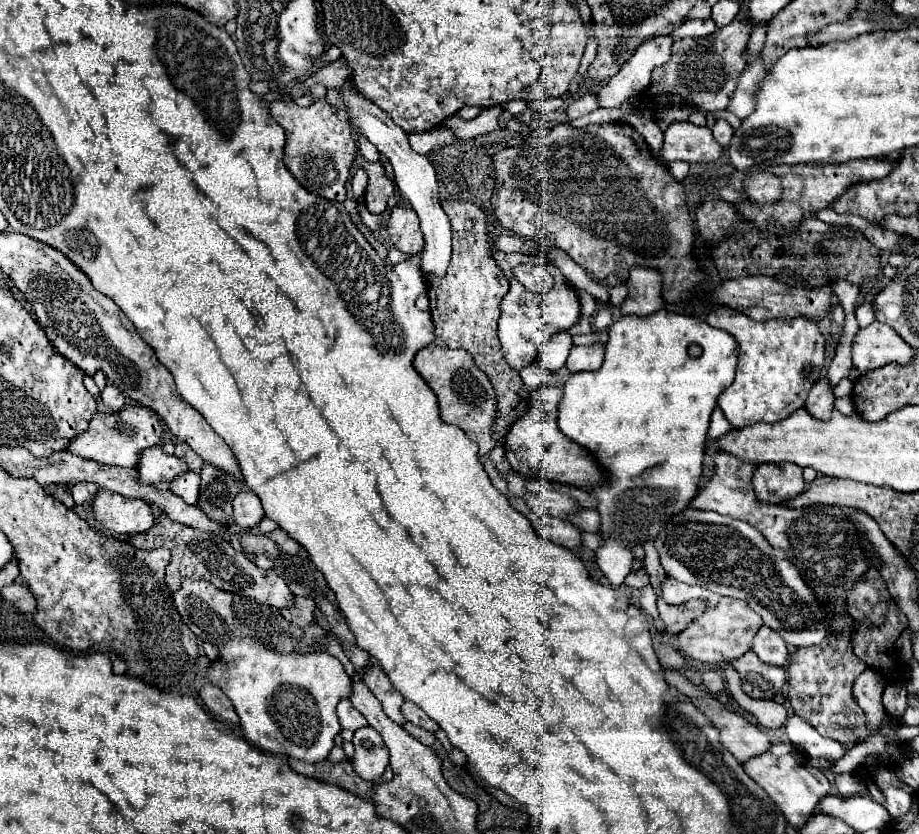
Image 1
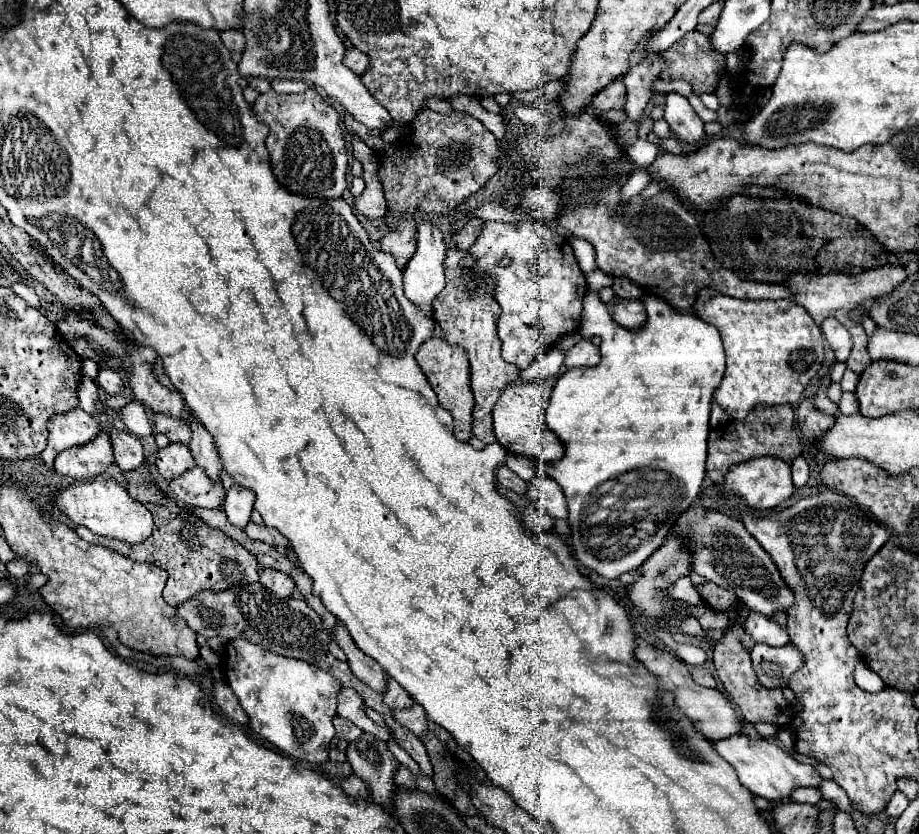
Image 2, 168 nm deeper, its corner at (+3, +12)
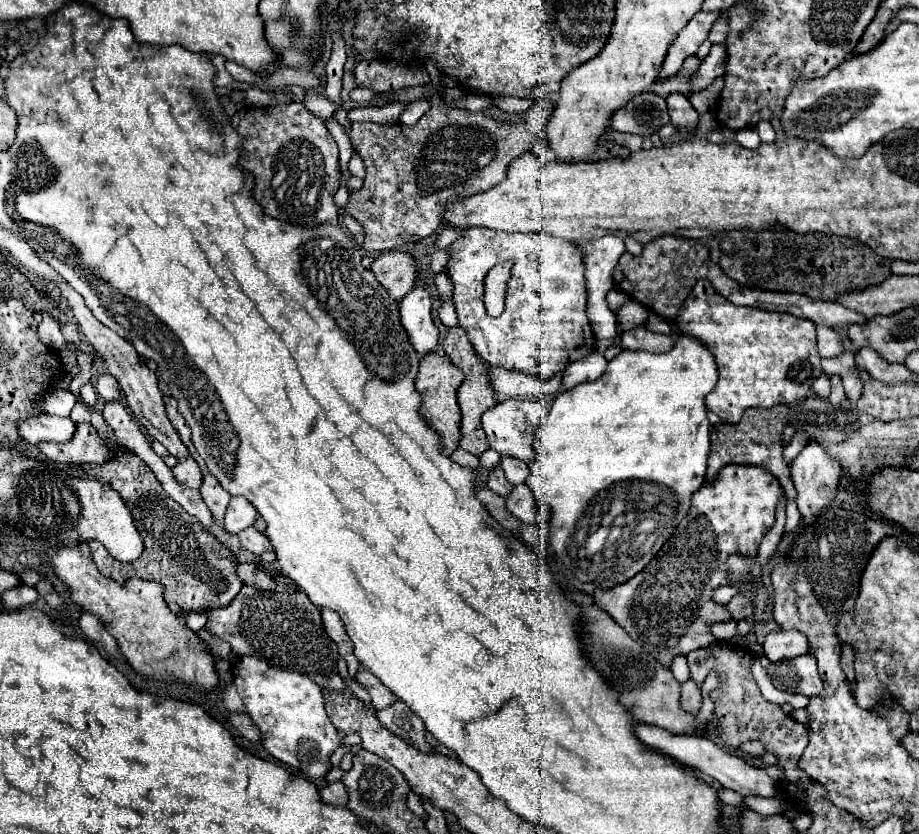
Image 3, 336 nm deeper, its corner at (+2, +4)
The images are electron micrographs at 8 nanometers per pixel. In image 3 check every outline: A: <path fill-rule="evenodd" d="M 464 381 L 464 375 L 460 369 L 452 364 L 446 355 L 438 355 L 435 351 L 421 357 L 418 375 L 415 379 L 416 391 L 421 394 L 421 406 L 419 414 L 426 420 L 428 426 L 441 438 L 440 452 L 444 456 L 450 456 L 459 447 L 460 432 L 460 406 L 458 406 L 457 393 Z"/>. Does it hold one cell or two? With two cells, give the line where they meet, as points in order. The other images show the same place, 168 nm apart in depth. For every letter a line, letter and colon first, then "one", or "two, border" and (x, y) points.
A: one

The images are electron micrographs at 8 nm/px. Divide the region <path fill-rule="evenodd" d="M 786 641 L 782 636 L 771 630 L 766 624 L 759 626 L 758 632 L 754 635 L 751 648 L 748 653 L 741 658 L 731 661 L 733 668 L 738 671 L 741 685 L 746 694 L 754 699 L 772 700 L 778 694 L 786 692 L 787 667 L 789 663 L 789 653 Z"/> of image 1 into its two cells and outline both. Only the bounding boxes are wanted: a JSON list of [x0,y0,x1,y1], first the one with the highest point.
[[750,624,789,669],[730,651,787,700]]

